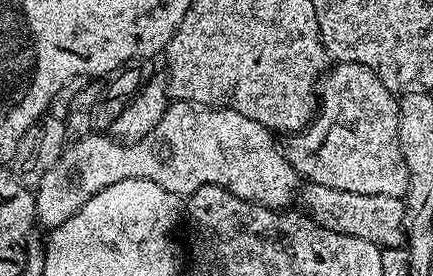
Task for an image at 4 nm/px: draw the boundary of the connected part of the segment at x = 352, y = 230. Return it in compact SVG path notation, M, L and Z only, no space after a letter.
M313 183L301 190L300 201L301 197L310 220L328 231L352 235L382 249L397 249L403 244L403 198L392 195L356 195L356 191L336 191Z

